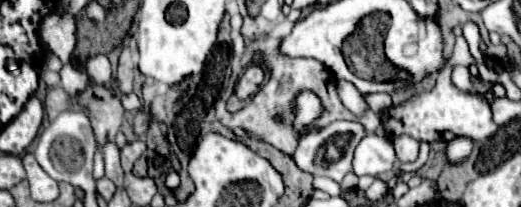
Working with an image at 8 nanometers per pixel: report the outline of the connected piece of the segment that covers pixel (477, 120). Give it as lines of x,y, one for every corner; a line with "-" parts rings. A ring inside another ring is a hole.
457,37
455,41
455,49
453,49
453,57
449,59
447,67
441,71
441,75
437,77
437,85
429,91
429,93
421,93
415,95
413,99
409,99
407,103
399,105
399,107
391,107
385,115
385,127
389,131
391,137
397,135
411,135
419,141
451,141
455,137
469,137
475,141
487,139
497,131
495,121
491,119
491,107
477,95
471,93
461,93
459,89
455,89
451,85
449,73
453,65
469,65
475,63
473,55
469,53
469,45
465,41
465,37

